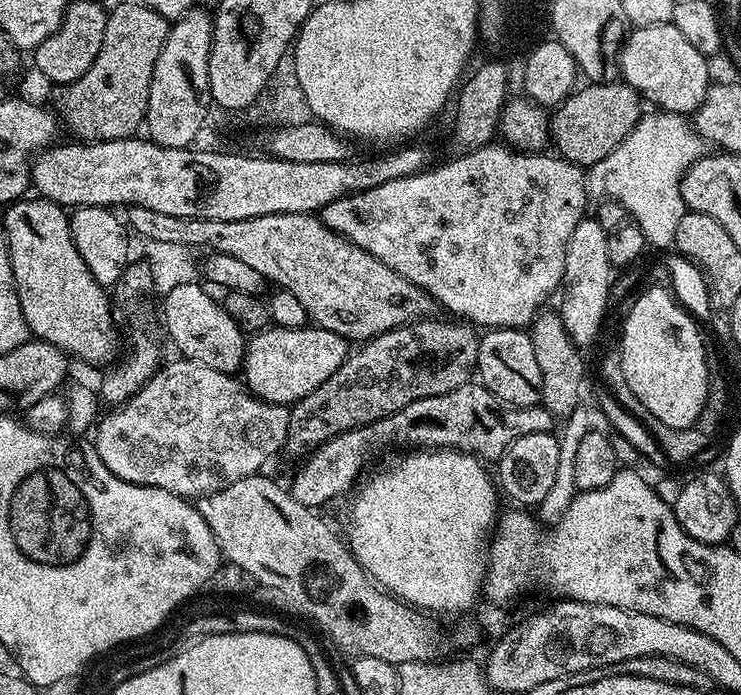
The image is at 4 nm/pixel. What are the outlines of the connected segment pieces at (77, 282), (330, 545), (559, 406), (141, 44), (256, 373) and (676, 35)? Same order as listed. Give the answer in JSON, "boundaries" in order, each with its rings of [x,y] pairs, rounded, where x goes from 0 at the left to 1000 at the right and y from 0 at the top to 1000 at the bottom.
{"boundaries":[[[[28,285],[4,301],[3,338],[11,350],[11,370],[19,394],[24,435],[30,440],[30,452],[38,465],[39,479],[47,488],[78,498],[92,508],[93,514],[103,517],[104,512],[119,524],[150,525],[165,501],[165,489],[157,485],[157,466],[151,462],[152,433],[143,414],[128,403],[111,367],[101,357],[93,328],[93,306],[70,288],[38,286]]],[[[347,682],[344,685],[328,685],[324,692],[308,696],[304,702],[297,702],[293,708],[282,708],[279,714],[269,715],[267,729],[273,745],[278,745],[278,757],[283,757],[283,768],[289,768],[291,784],[297,787],[298,801],[306,810],[316,814],[327,814],[327,820],[332,820],[332,826],[337,826],[344,832],[347,842],[358,840],[362,846],[368,846],[372,852],[379,852],[402,879],[410,886],[417,886],[456,931],[464,938],[471,938],[471,945],[498,944],[499,947],[516,947],[521,953],[536,958],[545,953],[559,953],[560,950],[587,951],[594,938],[594,931],[599,927],[599,915],[594,911],[594,904],[587,898],[582,885],[574,883],[568,876],[557,875],[556,871],[545,868],[543,863],[534,862],[528,852],[518,850],[511,845],[506,835],[491,822],[491,817],[480,807],[474,790],[463,776],[453,773],[453,765],[432,744],[422,732],[408,728],[408,722],[402,722],[394,714],[393,706],[387,701],[383,702],[378,696],[371,696],[364,686],[358,682]]],[[[730,447],[715,468],[726,532],[731,532],[729,581],[748,601],[765,601],[785,581],[783,557],[788,553],[788,518],[783,514],[784,502],[773,494],[764,469],[758,469],[754,453],[749,447],[740,447]]],[[[192,3],[162,6],[146,17],[138,72],[132,72],[121,101],[100,119],[80,128],[80,171],[92,177],[104,203],[170,201],[182,197],[188,184],[190,188],[200,165],[200,131],[208,89],[213,89],[228,39],[228,24],[198,12]]],[[[363,469],[344,479],[331,496],[327,547],[333,563],[360,581],[393,584],[418,561],[435,555],[440,544],[472,509],[471,491],[451,476],[430,469],[375,472]]],[[[906,32],[879,35],[870,40],[858,37],[852,42],[852,46],[841,59],[839,71],[834,78],[834,104],[835,108],[842,108],[838,109],[841,119],[864,134],[873,148],[876,144],[887,157],[919,164],[941,161],[950,150],[958,125],[955,82],[947,79],[942,72],[937,72],[937,66],[931,66],[930,58],[920,50],[920,43],[915,43],[915,37],[910,37]]]]}

